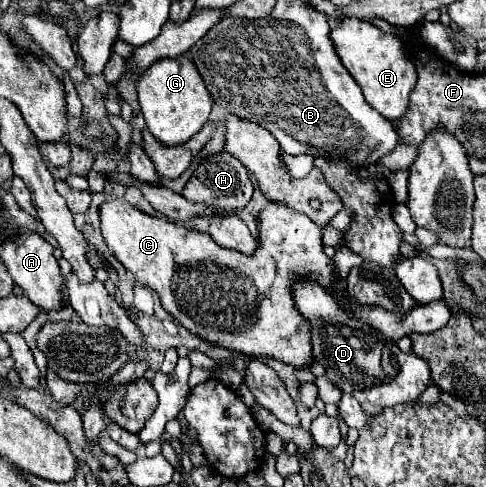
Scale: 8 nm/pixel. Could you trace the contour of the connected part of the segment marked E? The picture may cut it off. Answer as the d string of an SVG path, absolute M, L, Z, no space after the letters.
M346 17L342 19L332 31L332 45L336 49L336 55L348 69L348 73L354 77L354 81L360 85L366 101L386 119L398 121L406 109L408 109L408 95L412 93L416 85L416 67L406 53L402 41L394 35L382 33L378 27L374 27L368 21Z

